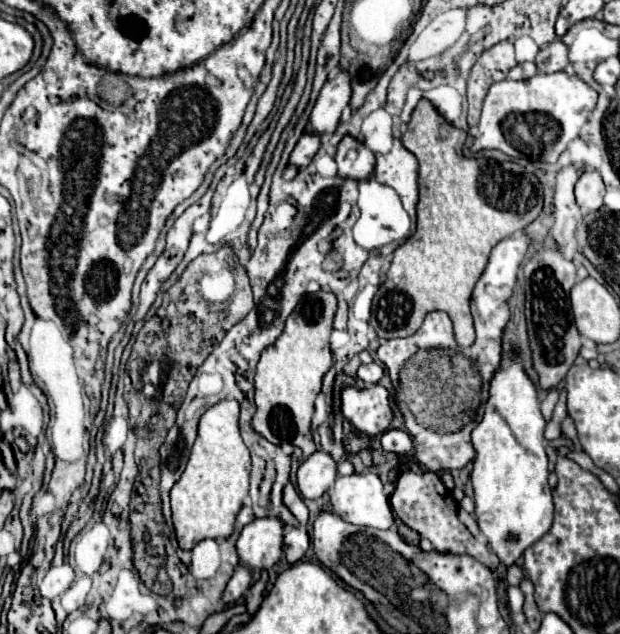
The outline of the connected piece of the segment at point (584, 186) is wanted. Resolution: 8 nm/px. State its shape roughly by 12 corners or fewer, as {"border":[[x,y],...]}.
{"border":[[586,171],[576,183],[576,201],[590,211],[602,207],[604,181]]}

